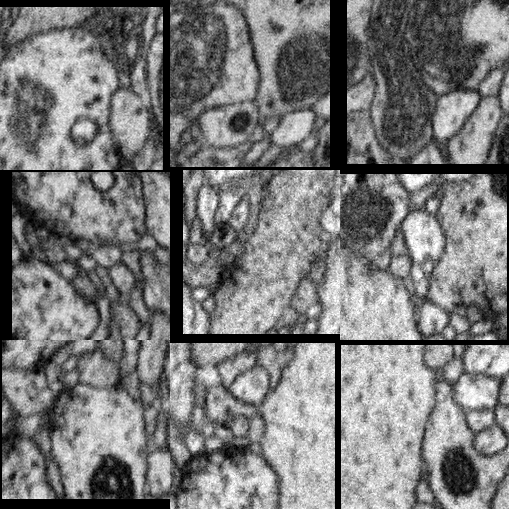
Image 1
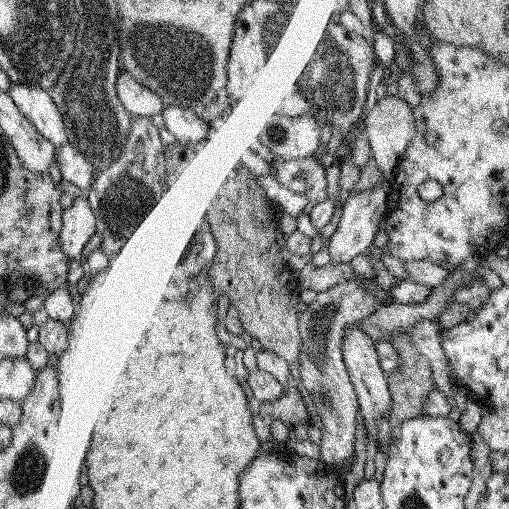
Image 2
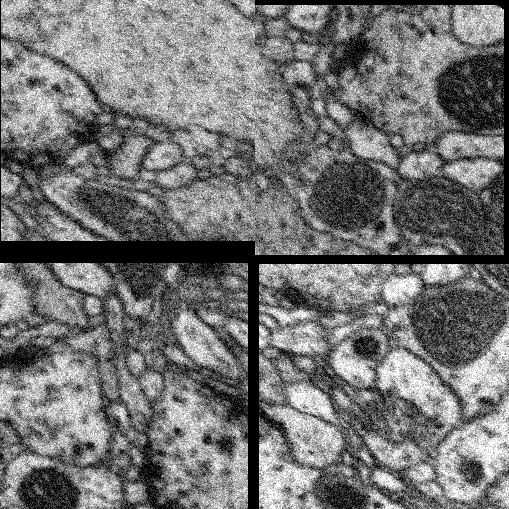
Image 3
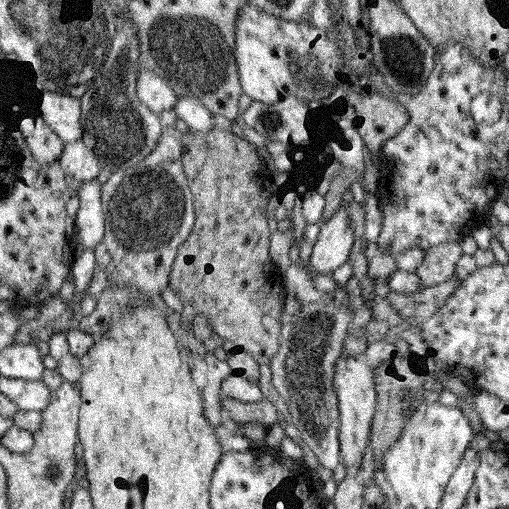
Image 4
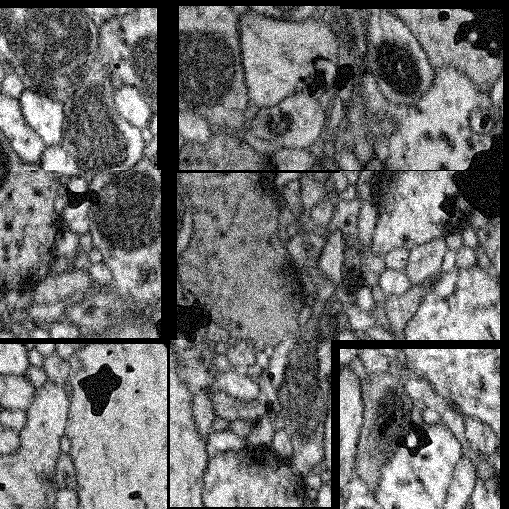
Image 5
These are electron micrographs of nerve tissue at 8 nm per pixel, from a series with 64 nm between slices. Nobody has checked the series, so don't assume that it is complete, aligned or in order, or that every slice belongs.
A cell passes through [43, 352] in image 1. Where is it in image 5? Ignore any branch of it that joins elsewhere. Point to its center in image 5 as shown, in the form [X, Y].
[460, 334]

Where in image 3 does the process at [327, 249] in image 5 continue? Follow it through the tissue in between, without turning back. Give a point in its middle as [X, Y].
[201, 343]

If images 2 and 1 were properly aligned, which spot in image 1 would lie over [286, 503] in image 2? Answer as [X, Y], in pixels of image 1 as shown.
[240, 501]

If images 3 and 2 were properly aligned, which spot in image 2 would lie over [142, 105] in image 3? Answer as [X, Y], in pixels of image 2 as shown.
[230, 425]

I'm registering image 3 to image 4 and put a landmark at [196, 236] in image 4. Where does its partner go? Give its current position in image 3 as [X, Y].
[297, 220]

